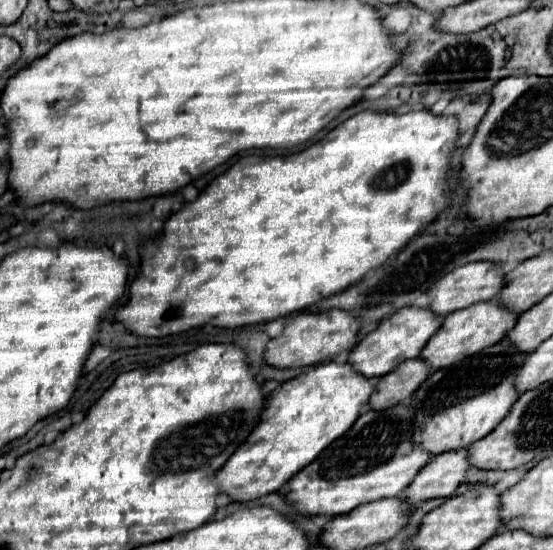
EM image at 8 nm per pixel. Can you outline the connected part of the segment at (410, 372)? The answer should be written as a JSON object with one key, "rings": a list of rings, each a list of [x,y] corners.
{"rings":[[[420,358],[402,362],[400,366],[396,366],[394,370],[390,370],[386,376],[378,380],[378,384],[374,386],[374,394],[370,396],[368,408],[386,410],[410,398],[410,394],[414,394],[414,390],[426,380],[428,372],[430,368]]]}

